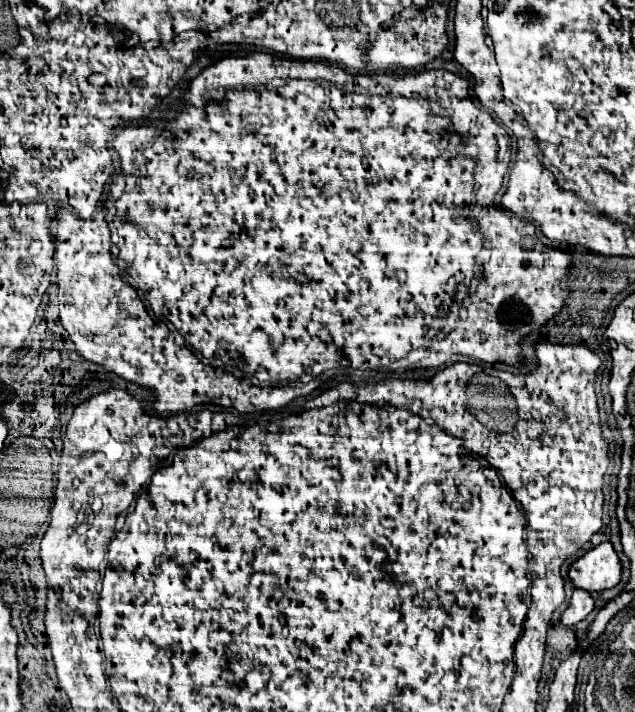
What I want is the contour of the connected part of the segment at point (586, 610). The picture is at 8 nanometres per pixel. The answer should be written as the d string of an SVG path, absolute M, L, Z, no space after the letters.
M575 589L573 591L573 597L561 617L561 623L563 625L575 625L579 621L583 621L591 611L595 609L595 601L593 597L587 593L587 591L581 591L581 589Z

